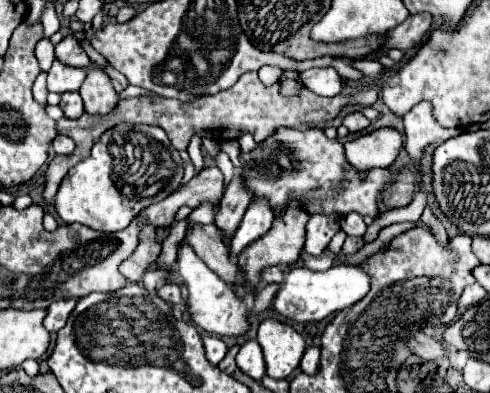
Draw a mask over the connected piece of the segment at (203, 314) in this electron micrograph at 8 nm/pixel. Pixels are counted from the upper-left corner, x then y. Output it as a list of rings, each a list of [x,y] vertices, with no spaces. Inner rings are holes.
[[[186,241],[178,245],[178,261],[175,263],[175,270],[182,277],[184,285],[188,287],[188,315],[198,329],[218,337],[224,335],[232,337],[232,335],[246,333],[246,329],[250,327],[246,303],[234,295],[232,287],[226,281],[222,281],[212,269],[208,269],[208,265],[204,265],[204,261],[200,261],[196,251],[190,249]]]

